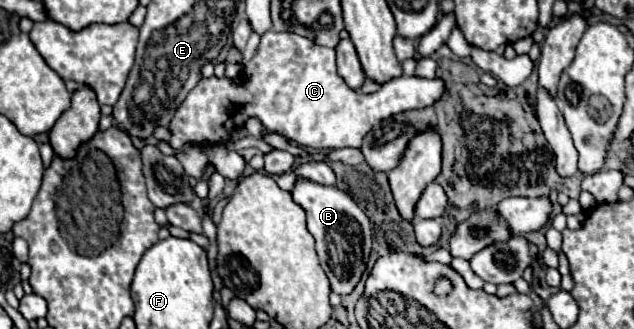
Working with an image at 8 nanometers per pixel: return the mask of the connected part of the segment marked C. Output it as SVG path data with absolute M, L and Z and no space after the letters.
M266 32L260 40L258 52L250 62L244 62L244 82L236 84L238 80L228 78L202 78L198 86L186 96L182 106L176 110L172 122L170 122L170 146L182 148L184 144L200 144L200 146L212 146L212 144L224 144L228 142L232 130L238 130L244 126L244 122L250 116L256 116L270 132L278 132L286 138L292 138L300 142L302 146L312 146L318 150L334 150L334 148L360 148L362 138L368 134L372 126L376 126L380 120L406 112L412 108L426 108L432 106L444 92L444 82L438 78L426 80L418 76L400 76L380 86L374 94L360 94L356 90L350 90L346 82L336 72L336 58L334 50L326 46L318 46L312 40L292 34L292 32Z

